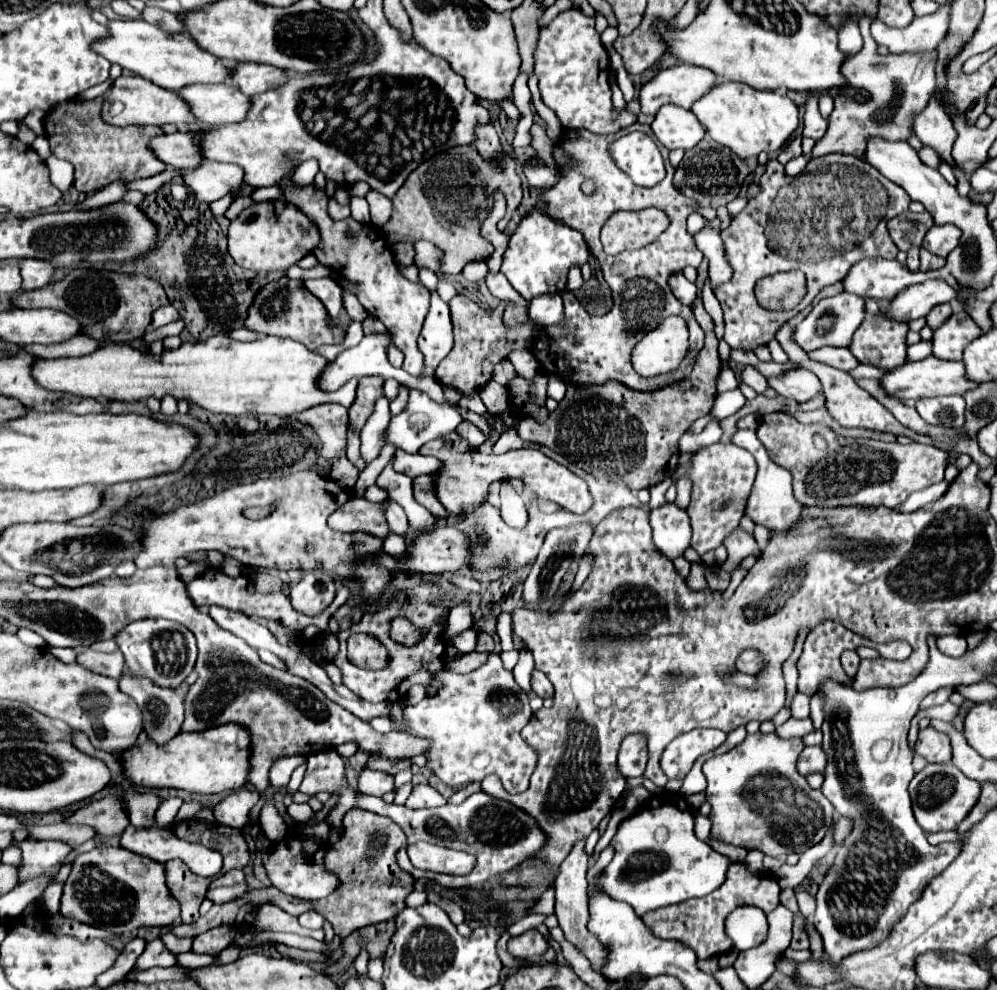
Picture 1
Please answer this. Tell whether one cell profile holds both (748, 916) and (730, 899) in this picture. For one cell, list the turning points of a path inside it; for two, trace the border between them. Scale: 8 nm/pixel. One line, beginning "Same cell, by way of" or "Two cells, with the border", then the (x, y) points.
Two cells, with the border (733, 947), (731, 937), (726, 935), (725, 922), (730, 913), (734, 912), (734, 909), (741, 906), (754, 906), (763, 909), (764, 913), (767, 914)

